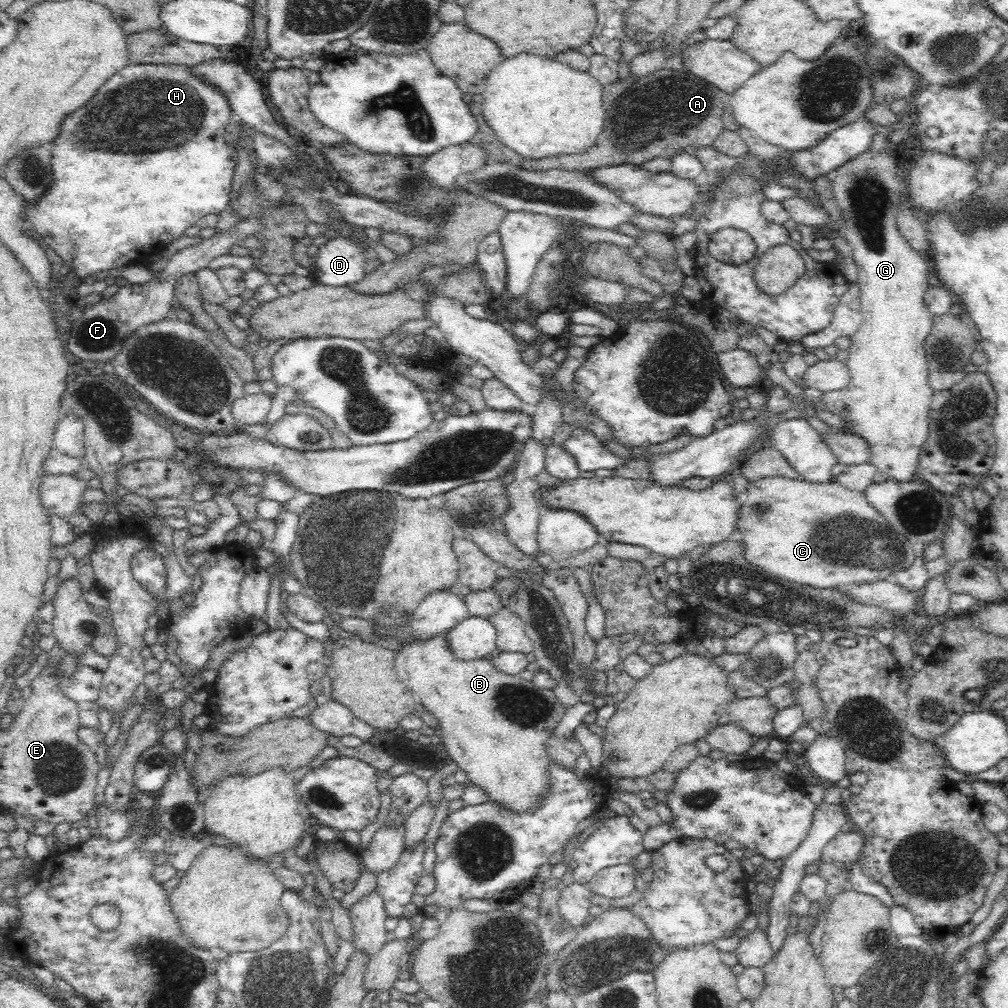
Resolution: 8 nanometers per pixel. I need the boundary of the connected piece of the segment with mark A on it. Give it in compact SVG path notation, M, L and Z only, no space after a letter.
M659 69L637 78L605 110L602 132L597 141L580 154L558 154L538 160L520 158L514 165L524 169L589 171L620 164L641 165L654 157L671 158L678 152L689 152L696 146L710 146L724 128L722 112L729 106L731 95L717 86L681 71Z

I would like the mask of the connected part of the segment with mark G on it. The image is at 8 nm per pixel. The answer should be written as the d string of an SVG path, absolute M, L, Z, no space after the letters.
M887 146L879 152L866 150L862 152L862 154L857 154L854 158L850 158L846 164L842 164L840 168L834 170L832 173L832 193L836 200L836 204L838 204L838 208L840 208L840 218L845 223L846 239L853 250L854 261L858 264L857 283L861 292L859 310L863 316L863 321L861 322L860 328L858 328L858 332L856 332L856 334L852 334L852 345L848 350L849 357L845 362L848 372L850 373L849 383L840 390L825 392L820 397L819 402L821 402L824 410L832 412L832 414L836 414L836 416L840 416L840 418L844 420L845 426L843 431L855 434L867 442L871 454L869 463L872 466L875 466L878 473L886 474L890 481L904 483L917 479L917 468L922 452L922 446L924 442L926 442L929 434L929 410L931 398L935 392L927 381L930 370L927 365L926 350L924 349L924 342L926 342L926 338L928 338L928 336L930 336L930 332L932 332L933 323L933 314L926 308L924 302L924 293L929 287L927 275L933 271L933 265L928 255L912 249L910 245L906 243L906 240L900 236L898 229L896 229L896 213L900 210L901 196L903 195L902 192L903 189L906 188L906 182L900 179L896 174L896 171L898 170L897 157L895 150L887 148Z

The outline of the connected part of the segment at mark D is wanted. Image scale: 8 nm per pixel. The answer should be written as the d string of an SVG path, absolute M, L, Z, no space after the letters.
M332 238L314 256L317 283L350 286L365 278L367 259L363 248L346 238Z

